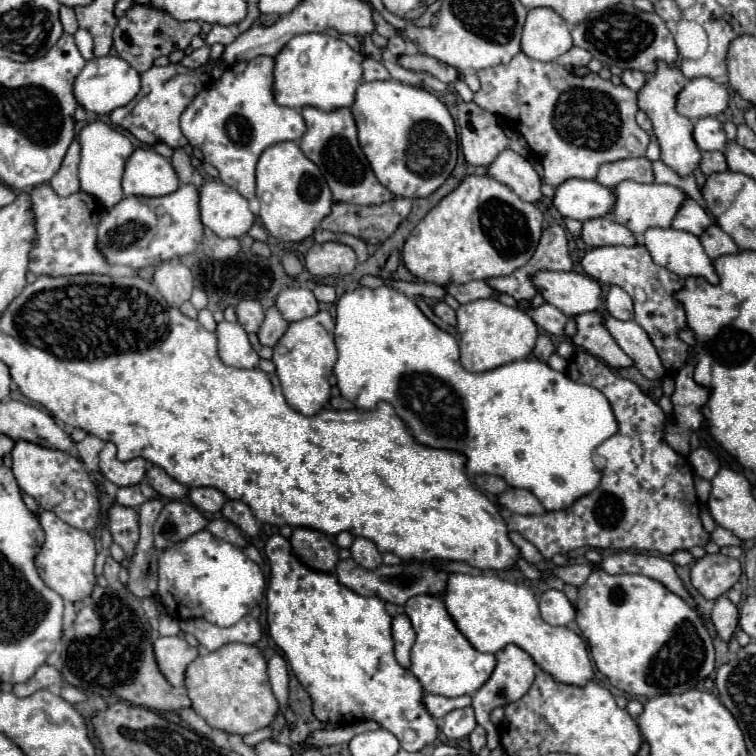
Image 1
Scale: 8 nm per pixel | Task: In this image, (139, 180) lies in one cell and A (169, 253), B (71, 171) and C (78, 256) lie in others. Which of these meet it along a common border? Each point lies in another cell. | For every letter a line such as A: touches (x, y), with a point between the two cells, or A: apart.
A: touches (153, 196)
B: apart
C: apart

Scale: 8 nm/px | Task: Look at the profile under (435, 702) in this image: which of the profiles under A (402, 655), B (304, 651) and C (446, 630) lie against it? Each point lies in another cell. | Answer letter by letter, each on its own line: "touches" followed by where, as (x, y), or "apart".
A: apart
B: touches (427, 710)
C: touches (448, 696)

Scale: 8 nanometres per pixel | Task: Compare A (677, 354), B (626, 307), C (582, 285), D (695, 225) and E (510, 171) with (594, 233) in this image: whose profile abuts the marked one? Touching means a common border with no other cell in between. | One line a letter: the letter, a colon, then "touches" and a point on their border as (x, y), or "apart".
A: touches (614, 244)
B: apart
C: apart
D: apart
E: apart

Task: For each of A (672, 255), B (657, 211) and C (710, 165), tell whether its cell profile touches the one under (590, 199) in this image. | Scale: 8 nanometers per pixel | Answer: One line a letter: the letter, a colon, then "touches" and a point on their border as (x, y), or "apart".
A: apart
B: touches (614, 201)
C: apart

